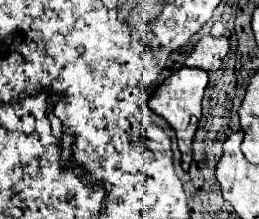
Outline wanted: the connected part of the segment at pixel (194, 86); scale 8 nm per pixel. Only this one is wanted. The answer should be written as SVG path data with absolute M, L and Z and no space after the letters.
M181 67L179 71L175 71L169 79L165 79L159 89L151 95L147 107L151 111L155 111L157 115L165 117L167 123L175 129L177 133L177 143L179 143L179 151L183 155L183 161L181 161L181 167L187 171L191 161L193 161L193 151L191 151L191 145L193 145L193 135L195 135L195 129L197 129L197 121L201 117L201 101L203 101L203 91L209 83L209 75L203 71L203 69L191 69L191 67Z

